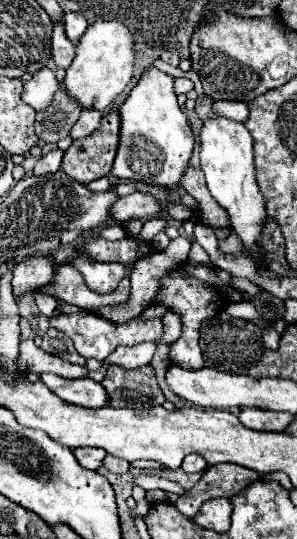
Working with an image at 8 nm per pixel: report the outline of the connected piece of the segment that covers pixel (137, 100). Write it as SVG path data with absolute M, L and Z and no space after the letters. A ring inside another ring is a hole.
M148 67L138 85L130 91L126 103L120 107L120 143L114 159L112 175L118 179L134 179L176 189L180 177L190 161L194 135L190 131L184 111L176 103L172 87L174 79L156 67Z

